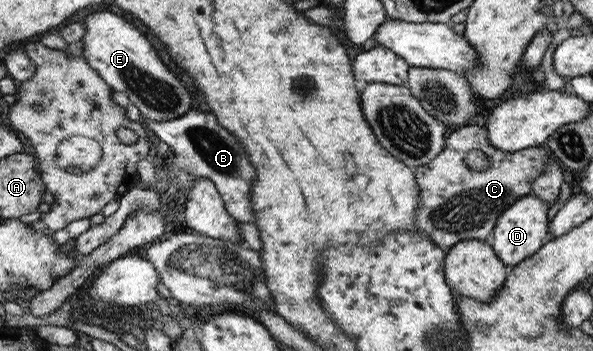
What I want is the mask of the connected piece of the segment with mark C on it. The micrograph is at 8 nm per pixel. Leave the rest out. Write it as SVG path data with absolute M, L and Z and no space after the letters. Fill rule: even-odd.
M461 126L445 140L439 155L415 168L416 187L421 204L415 210L415 225L437 246L453 247L463 239L486 240L494 230L499 215L519 197L532 193L533 183L545 171L553 155L541 146L507 152L489 142L487 126ZM469 150L483 150L491 165L483 171L471 171L465 163Z

